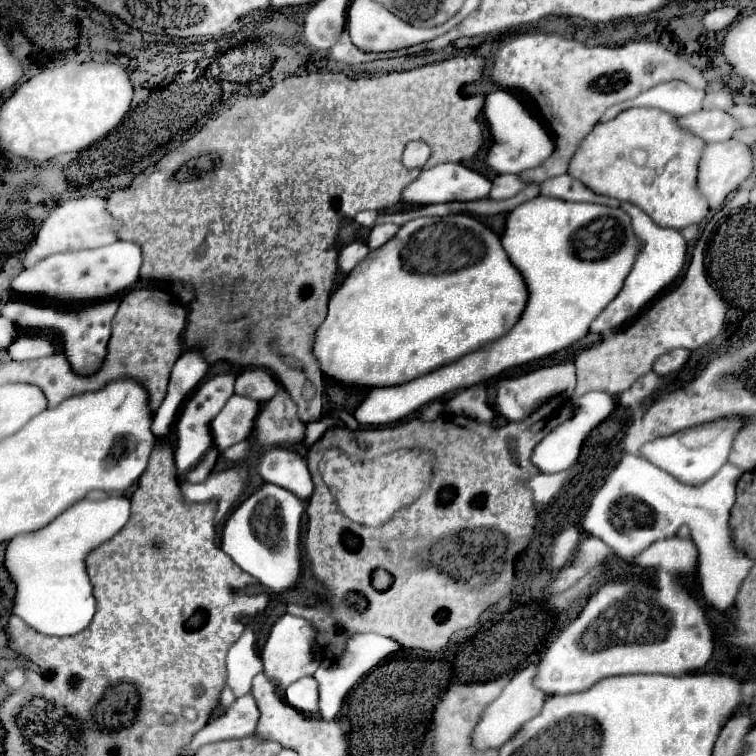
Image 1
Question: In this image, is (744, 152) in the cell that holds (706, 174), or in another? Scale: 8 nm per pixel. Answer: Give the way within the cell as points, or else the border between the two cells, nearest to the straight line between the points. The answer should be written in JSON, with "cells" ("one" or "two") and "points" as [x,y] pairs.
{"cells":"one","points":[[726,166]]}

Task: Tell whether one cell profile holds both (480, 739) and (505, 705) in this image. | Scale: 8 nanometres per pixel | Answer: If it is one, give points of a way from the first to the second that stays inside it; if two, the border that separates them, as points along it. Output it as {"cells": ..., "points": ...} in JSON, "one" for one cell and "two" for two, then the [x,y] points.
{"cells":"one","points":[[494,720]]}

